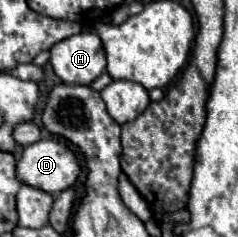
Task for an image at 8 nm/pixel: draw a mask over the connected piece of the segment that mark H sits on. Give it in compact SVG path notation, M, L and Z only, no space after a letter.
M78 33L62 39L50 49L50 63L64 83L90 85L100 73L104 73L106 55L98 35Z

